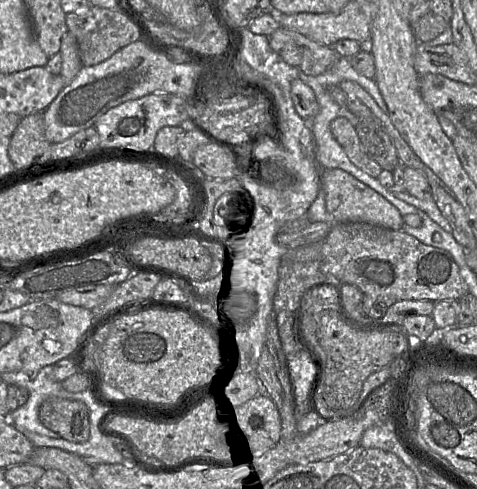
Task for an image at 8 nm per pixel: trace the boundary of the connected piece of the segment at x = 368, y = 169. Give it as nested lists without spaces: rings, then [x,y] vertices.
[[[344,116],[336,118],[331,123],[331,132],[356,167],[369,176],[378,178],[382,168],[366,154],[356,127],[349,119]]]

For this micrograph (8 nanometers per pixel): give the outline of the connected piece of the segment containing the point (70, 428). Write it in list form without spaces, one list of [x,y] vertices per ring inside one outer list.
[[[51,397],[41,404],[38,415],[46,428],[65,440],[74,443],[89,440],[89,409],[81,401]]]

